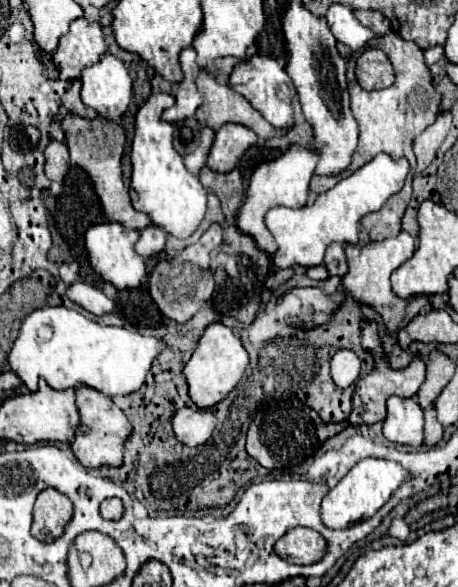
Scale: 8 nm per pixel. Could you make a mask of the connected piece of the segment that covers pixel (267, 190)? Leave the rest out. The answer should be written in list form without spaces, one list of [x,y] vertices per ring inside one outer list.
[[[291,146],[285,154],[281,154],[279,158],[261,164],[249,182],[249,190],[245,194],[245,202],[239,210],[237,216],[237,228],[243,234],[249,234],[251,238],[255,238],[257,246],[267,252],[267,254],[275,254],[277,244],[273,240],[273,236],[269,234],[263,218],[267,214],[267,210],[275,208],[275,206],[289,206],[289,208],[303,208],[307,204],[307,196],[309,196],[309,180],[313,176],[317,164],[317,154],[311,148],[301,148],[301,146]]]

